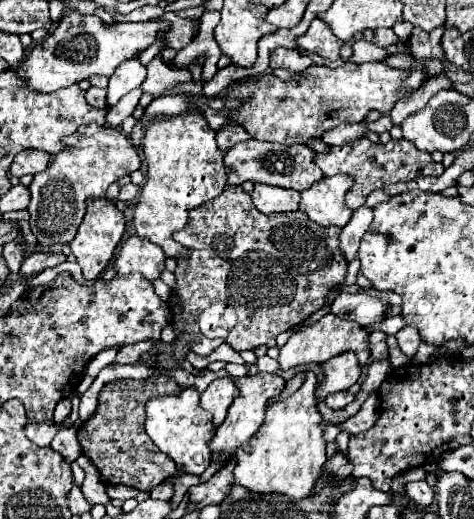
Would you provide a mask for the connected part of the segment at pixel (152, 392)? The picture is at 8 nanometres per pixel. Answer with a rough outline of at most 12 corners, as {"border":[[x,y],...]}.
{"border":[[169,377],[113,381],[77,429],[101,481],[151,491],[175,465],[145,433]]}

